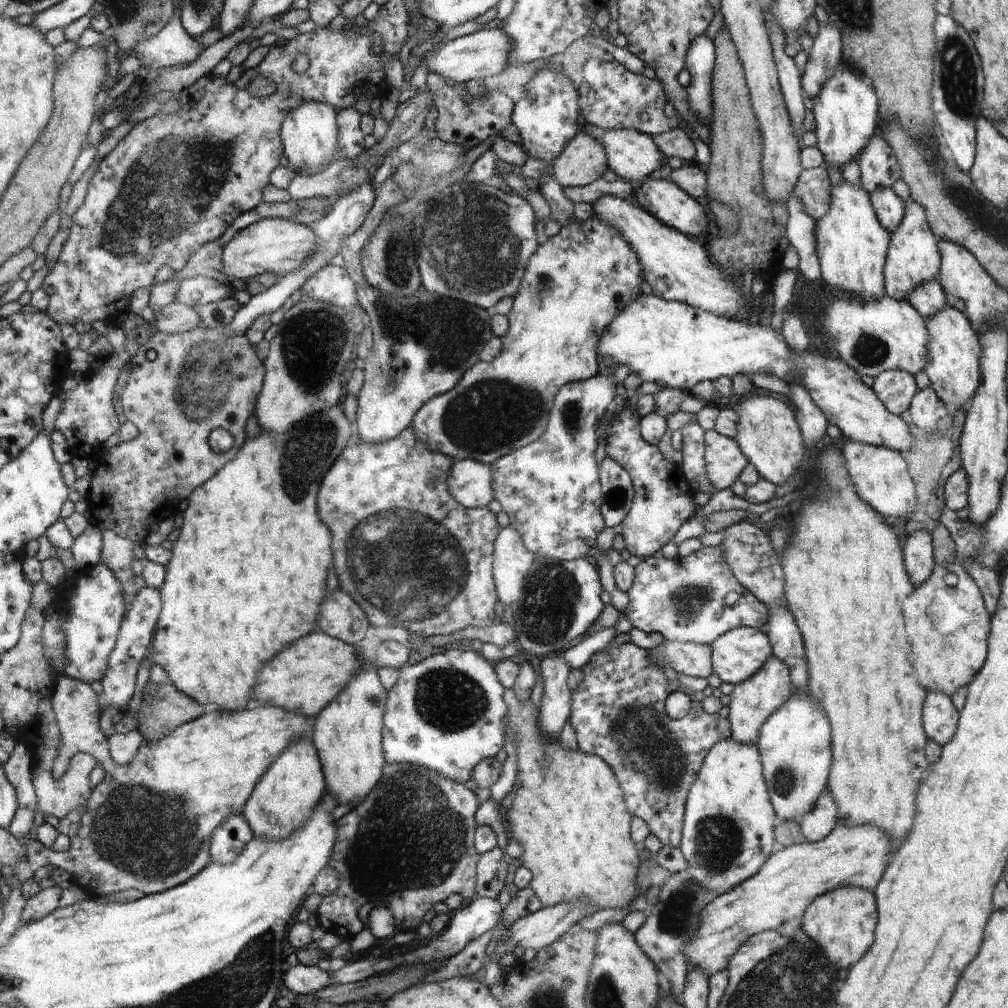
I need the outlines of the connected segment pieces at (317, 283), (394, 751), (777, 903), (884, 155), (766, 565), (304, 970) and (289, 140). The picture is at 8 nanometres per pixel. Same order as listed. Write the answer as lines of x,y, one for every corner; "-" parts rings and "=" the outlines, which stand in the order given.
328,263
322,270
318,270
312,278
304,282
301,290
314,300
350,308
350,312
354,312
354,307
360,308
356,284
347,271
336,264
=
454,645
443,654
434,654
419,663
407,663
400,668
386,707
385,762
421,764
441,773
446,780
470,784
476,764
486,758
495,758
502,748
506,748
506,724
510,724
509,706
505,700
507,688
500,684
494,666
496,662
486,659
482,651
=
841,822
834,827
832,834
828,835
825,839
822,839
818,842
805,843
799,845
792,845
784,847
784,849
776,852
774,855
770,856
768,862
765,863
765,866
761,868
760,871
757,872
756,875
751,876
750,880
746,880
746,884
742,884
742,886
738,886
738,888
734,887
732,889
728,889
728,892
723,892
720,895
717,895
704,910
702,910
700,914
700,926
698,926
698,930
696,930
696,934
694,934
694,938
692,940
688,940
686,944
684,944
684,948
682,948
682,952
684,952
684,956
688,958
688,966
689,968
700,968
702,970
702,974
706,976
706,978
710,978
710,976
717,975
718,973
722,973
729,968
729,963
731,962
733,955
736,954
738,950
754,935
757,935
759,932
766,932
772,930
772,932
782,933
782,936
792,936
798,928
800,928
800,918
802,918
802,914
806,912
809,904
814,902
814,899
820,898
822,895
825,895
826,892
836,891
838,886
855,886
858,888
863,888
866,890
874,890
876,888
876,884
881,882
881,879
884,878
882,874
884,874
886,867
889,864
890,854
893,852
892,850
893,844
892,840
890,840
890,836
884,832
878,826
870,826
870,824
866,824
866,826
850,826
848,828
846,825
843,825
=
879,134
870,139
870,144
858,159
861,186
868,193
882,188
892,188
902,178
900,164
888,142
=
743,520
726,528
723,534
725,536
721,543
722,550
724,550
722,556
728,568
732,570
734,578
766,606
787,608
788,602
784,596
784,572
764,529
=
298,963
290,972
286,972
286,988
297,994
299,998
306,998
327,987
330,978
328,971
321,970
317,965
306,966
=
304,100
302,104
290,108
281,126
281,140
284,153
294,171
300,171
304,176
318,174
341,155
341,132
334,108
314,100

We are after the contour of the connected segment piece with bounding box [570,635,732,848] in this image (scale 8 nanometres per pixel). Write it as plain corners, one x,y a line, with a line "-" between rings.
611,635
605,647
592,654
590,662
582,666
583,680
576,689
572,689
571,723
576,729
577,743
582,752
596,755
605,760
616,770
617,780
624,785
625,802
629,812
646,822
650,832
662,842
663,846
678,848
684,834
685,806
688,790
696,780
698,771
706,758
706,754
716,742
729,739
732,725
729,717
722,718
718,713
708,714
701,702
692,699
690,712
676,720
670,718
664,710
664,703
672,692
687,691
686,686
678,682
668,681
660,664
654,662
648,649
632,642
615,644

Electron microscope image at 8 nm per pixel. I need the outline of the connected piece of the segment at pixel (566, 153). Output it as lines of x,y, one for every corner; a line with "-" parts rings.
578,132
562,151
562,154
552,162
554,178
564,188
566,186
587,186
602,176
606,166
605,145
592,135

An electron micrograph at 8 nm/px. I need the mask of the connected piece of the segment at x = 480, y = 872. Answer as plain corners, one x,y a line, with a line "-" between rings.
499,848
482,854
481,862
477,864
477,897
496,898
508,881
508,858

